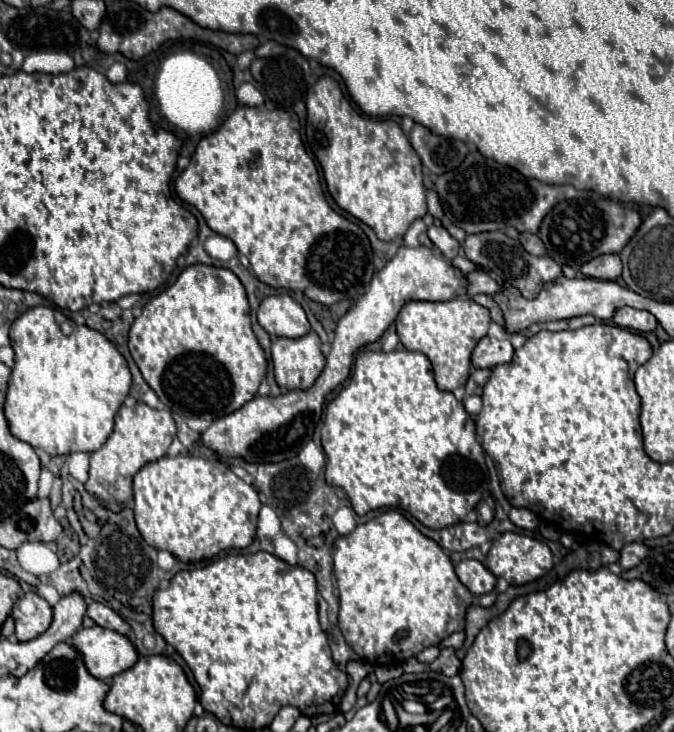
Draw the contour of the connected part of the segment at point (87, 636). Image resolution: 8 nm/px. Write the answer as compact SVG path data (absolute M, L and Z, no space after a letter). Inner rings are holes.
M100 625L78 631L72 645L84 655L88 671L98 679L112 679L138 661L138 651L126 635Z

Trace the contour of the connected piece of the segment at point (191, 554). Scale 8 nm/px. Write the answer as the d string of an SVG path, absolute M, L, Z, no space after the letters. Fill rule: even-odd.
M180 453L176 457L166 455L146 463L134 475L134 501L136 501L134 507L136 525L142 537L146 537L146 543L154 545L156 549L170 551L184 563L212 559L226 549L248 547L254 539L258 511L262 507L258 491L252 485L244 483L238 475L234 475L222 461L204 459L192 453Z

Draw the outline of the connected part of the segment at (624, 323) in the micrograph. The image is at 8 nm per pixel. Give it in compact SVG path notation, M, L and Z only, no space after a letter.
M634 307L616 309L612 321L616 321L616 325L620 325L620 327L626 327L626 329L638 331L638 333L646 333L646 331L656 329L656 317L648 311L640 311Z

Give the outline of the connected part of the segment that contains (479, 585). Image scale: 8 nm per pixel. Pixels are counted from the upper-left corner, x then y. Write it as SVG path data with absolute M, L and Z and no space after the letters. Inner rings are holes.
M464 559L456 565L456 575L460 581L474 593L474 595L484 595L490 593L496 587L496 577L486 569L484 563L476 559Z

